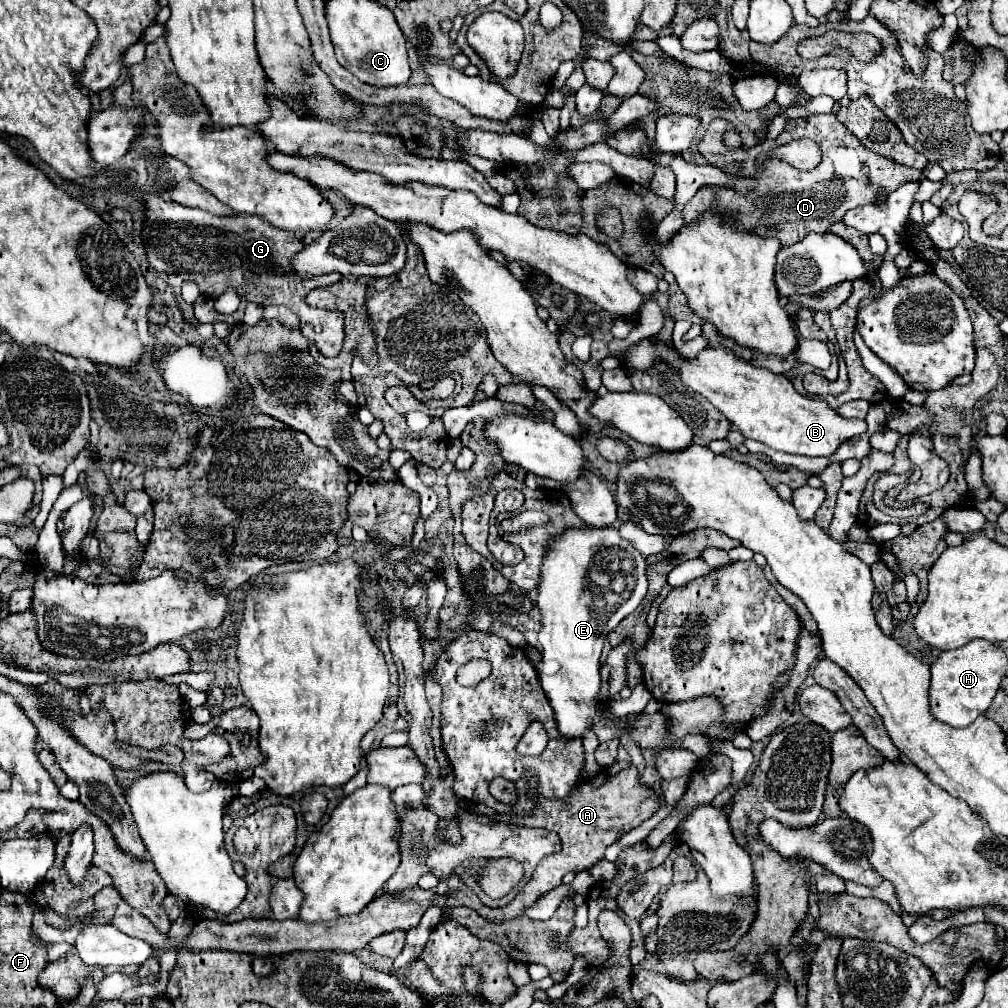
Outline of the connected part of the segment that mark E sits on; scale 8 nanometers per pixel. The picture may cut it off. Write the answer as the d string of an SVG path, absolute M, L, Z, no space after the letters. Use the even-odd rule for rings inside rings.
M586 528L586 530L566 530L558 540L554 540L546 552L542 564L542 578L538 588L536 606L542 612L542 662L536 664L540 684L548 696L554 710L556 730L562 740L584 738L592 730L594 718L600 710L600 652L610 630L618 626L628 614L632 614L642 598L646 596L646 558L634 550L624 538L620 538L616 528Z

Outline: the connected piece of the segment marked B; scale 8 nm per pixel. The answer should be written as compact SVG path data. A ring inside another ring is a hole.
M646 338L616 356L626 360L630 368L638 370L646 370L658 358L670 362L678 370L682 382L704 398L708 398L734 424L734 428L742 432L742 436L786 454L800 454L812 458L832 456L840 444L866 432L864 420L846 420L824 400L798 394L784 374L774 374L764 368L756 368L746 360L736 358L724 348L704 348L698 358L688 360L684 356L674 354L668 344Z

